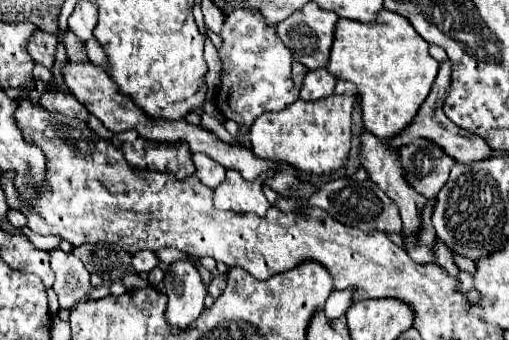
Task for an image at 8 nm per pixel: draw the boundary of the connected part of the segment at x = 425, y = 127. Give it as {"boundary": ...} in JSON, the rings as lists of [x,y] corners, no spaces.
{"boundary":[[[445,62],[439,68],[439,74],[435,78],[435,84],[433,84],[425,104],[421,104],[421,110],[417,112],[417,118],[413,118],[413,122],[405,130],[401,130],[401,134],[397,134],[397,138],[391,138],[387,142],[391,148],[399,150],[399,148],[411,144],[415,138],[425,138],[425,140],[431,140],[433,144],[441,146],[441,150],[445,150],[447,156],[451,156],[453,160],[457,160],[461,164],[479,162],[479,160],[491,156],[491,150],[489,150],[489,146],[485,146],[483,138],[479,138],[477,134],[471,134],[467,130],[461,130],[457,124],[449,122],[449,118],[445,118],[443,102],[445,102],[445,94],[449,94],[449,82],[451,82],[451,66],[449,66],[449,62]]]}

